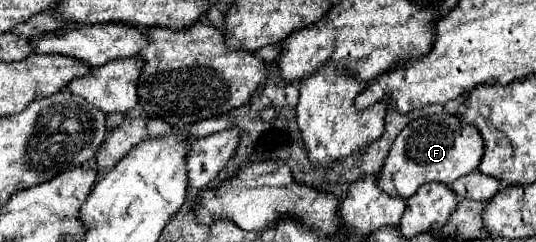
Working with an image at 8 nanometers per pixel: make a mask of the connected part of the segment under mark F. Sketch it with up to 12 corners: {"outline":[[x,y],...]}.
{"outline":[[455,114],[395,138],[377,186],[409,198],[473,172],[483,140]]}

